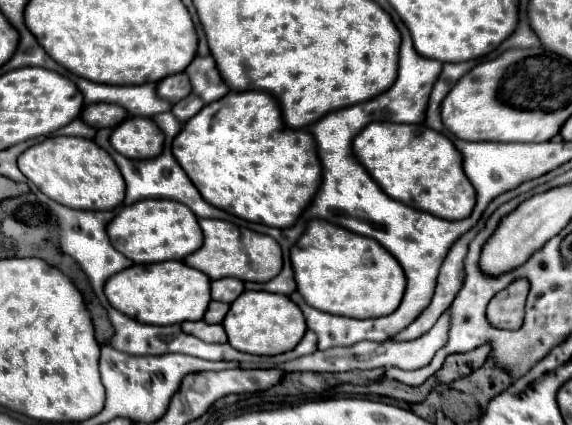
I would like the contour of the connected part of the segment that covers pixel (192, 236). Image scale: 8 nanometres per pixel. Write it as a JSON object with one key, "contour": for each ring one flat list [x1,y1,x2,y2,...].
{"contour":[[142,199,124,207,108,223,108,235,114,249,134,263,160,263,170,259,182,261,186,255,202,247,202,229,198,219,190,213,190,209,186,209,186,205,172,199]]}

